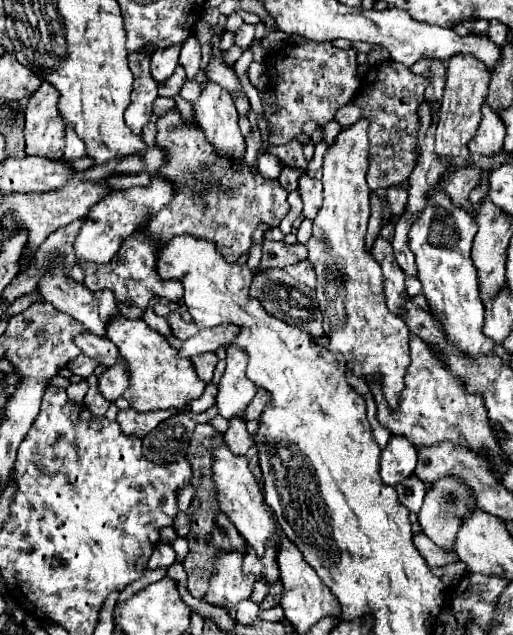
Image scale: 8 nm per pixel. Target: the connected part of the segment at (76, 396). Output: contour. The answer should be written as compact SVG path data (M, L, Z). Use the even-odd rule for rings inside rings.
M80 382L80 384L76 384L76 386L70 386L70 388L68 388L68 398L70 398L72 402L82 404L82 402L84 402L84 396L86 396L86 390L88 390L88 384L86 384L86 382Z

